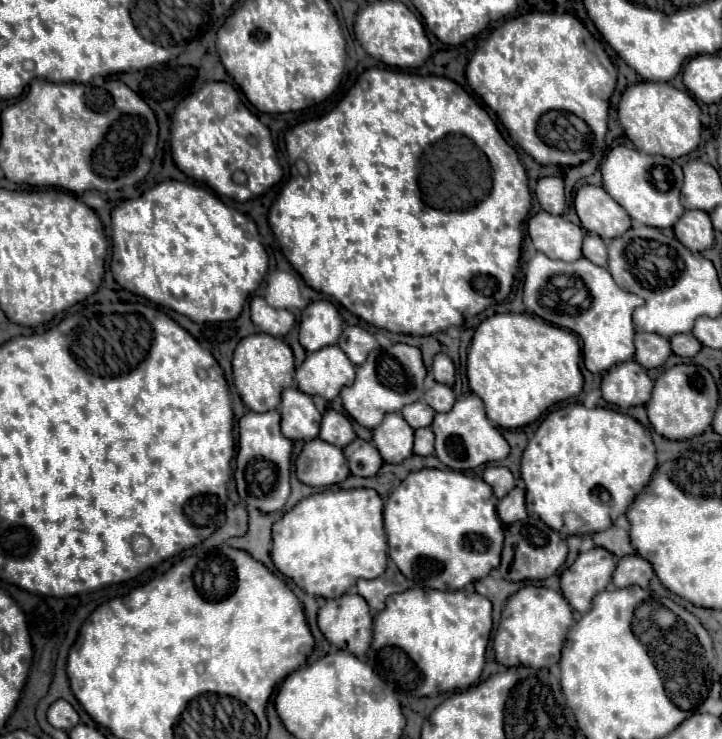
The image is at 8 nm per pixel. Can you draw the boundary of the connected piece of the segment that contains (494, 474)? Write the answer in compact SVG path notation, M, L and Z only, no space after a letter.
M490 465L490 467L484 469L482 479L492 487L492 491L494 491L494 495L498 499L504 497L506 493L510 493L514 489L514 477L512 477L510 469L506 469L506 467Z

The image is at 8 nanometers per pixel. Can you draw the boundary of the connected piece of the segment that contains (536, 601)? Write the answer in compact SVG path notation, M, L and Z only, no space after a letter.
M522 587L508 599L502 609L502 621L494 637L496 661L504 667L528 665L542 669L556 665L560 661L560 649L572 623L572 609L562 593L548 587Z

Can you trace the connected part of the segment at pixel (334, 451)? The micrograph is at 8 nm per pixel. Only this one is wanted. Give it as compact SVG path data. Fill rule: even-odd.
M318 437L308 441L296 459L296 477L312 487L342 483L348 475L350 467L342 449Z

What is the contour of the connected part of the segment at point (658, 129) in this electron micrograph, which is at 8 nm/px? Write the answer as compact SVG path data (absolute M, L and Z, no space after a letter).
M642 81L630 85L618 103L618 121L626 137L642 153L678 159L692 153L700 143L700 107L690 93L672 87L670 83Z

